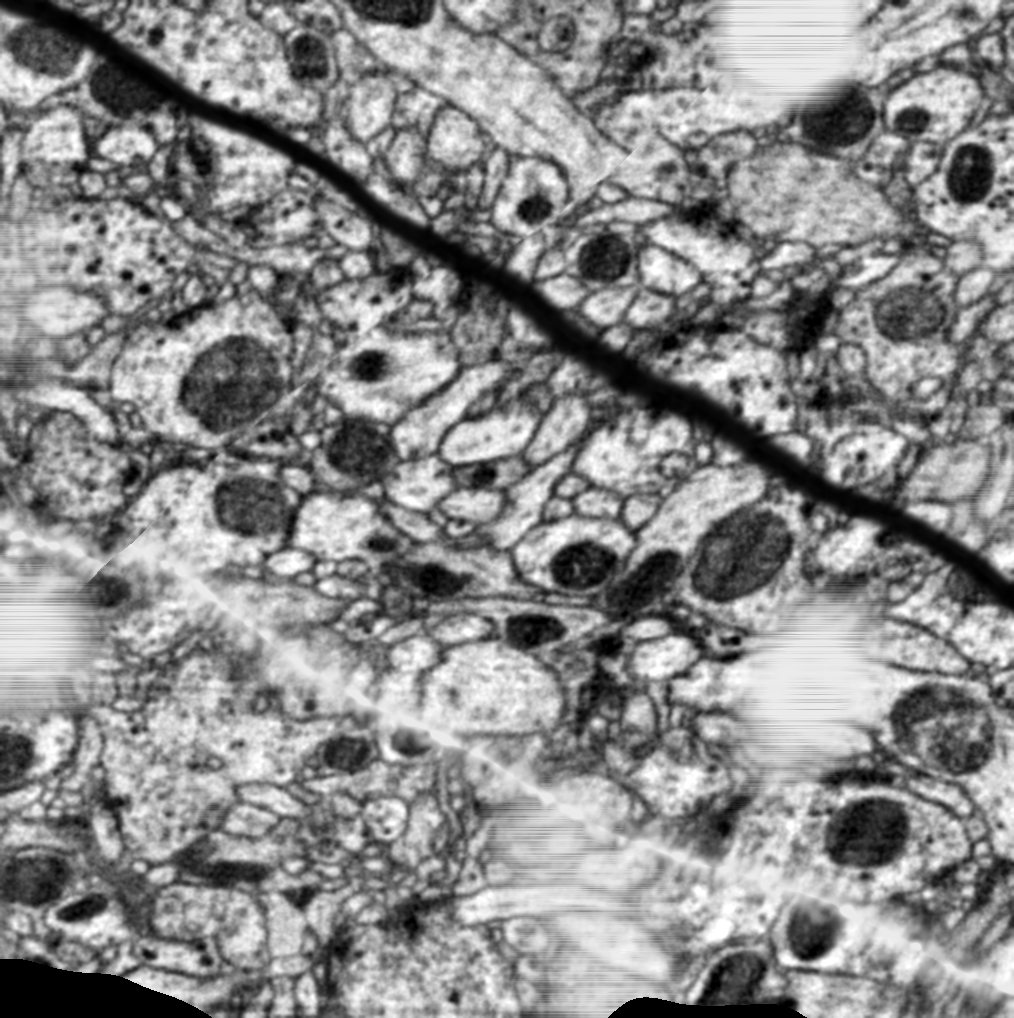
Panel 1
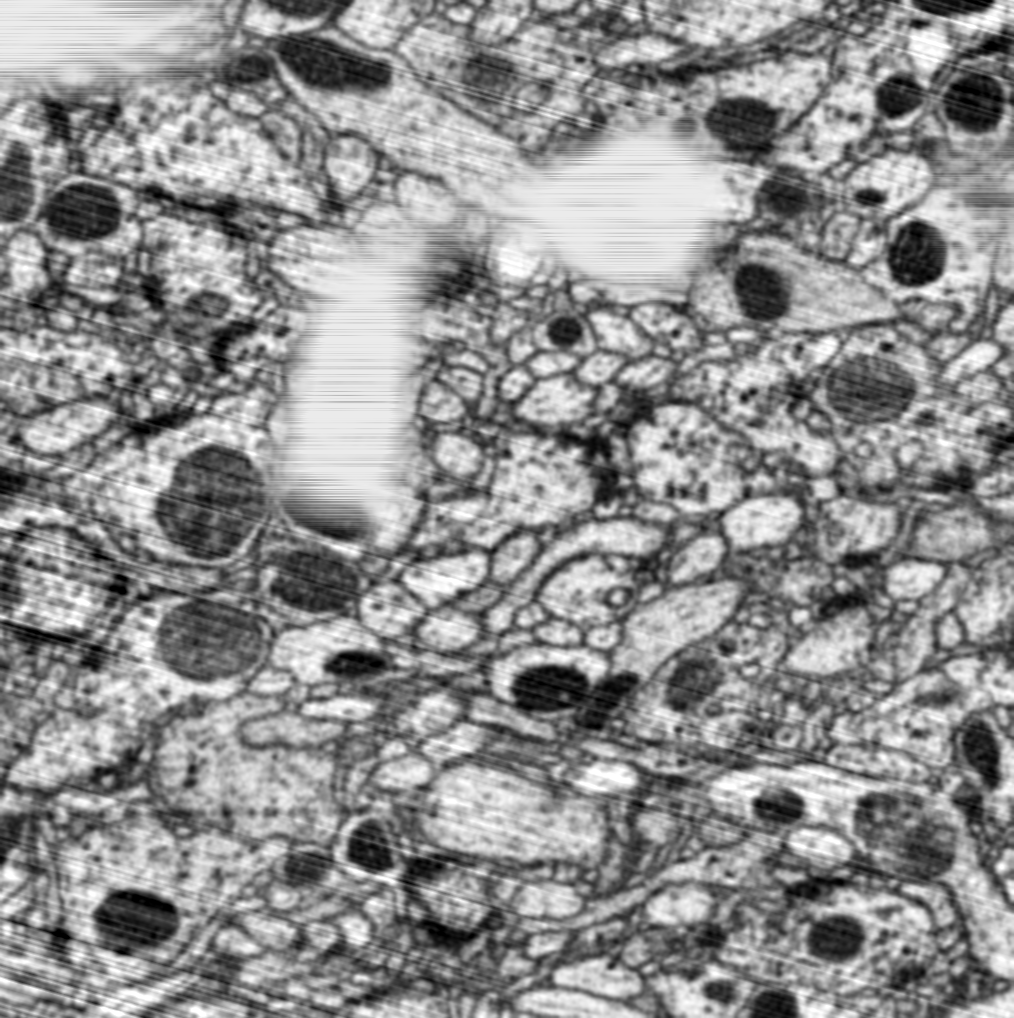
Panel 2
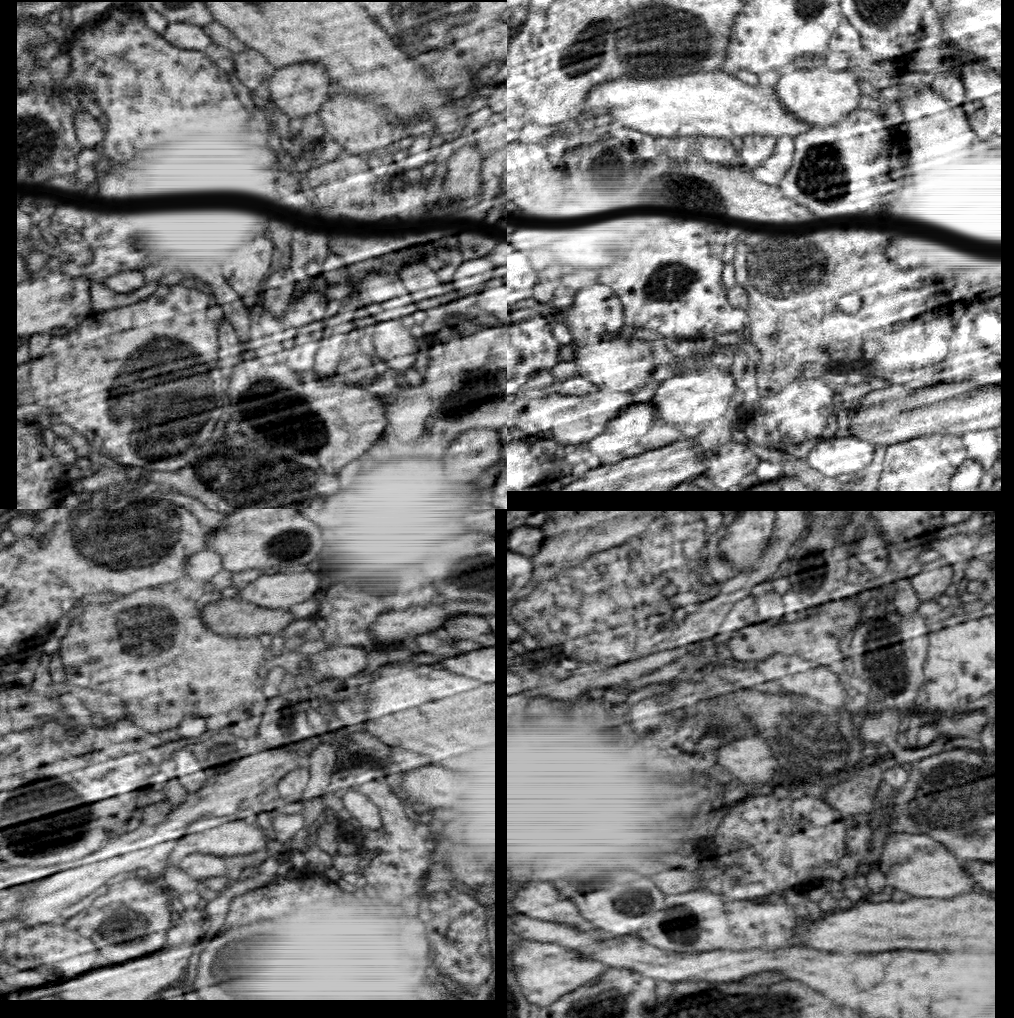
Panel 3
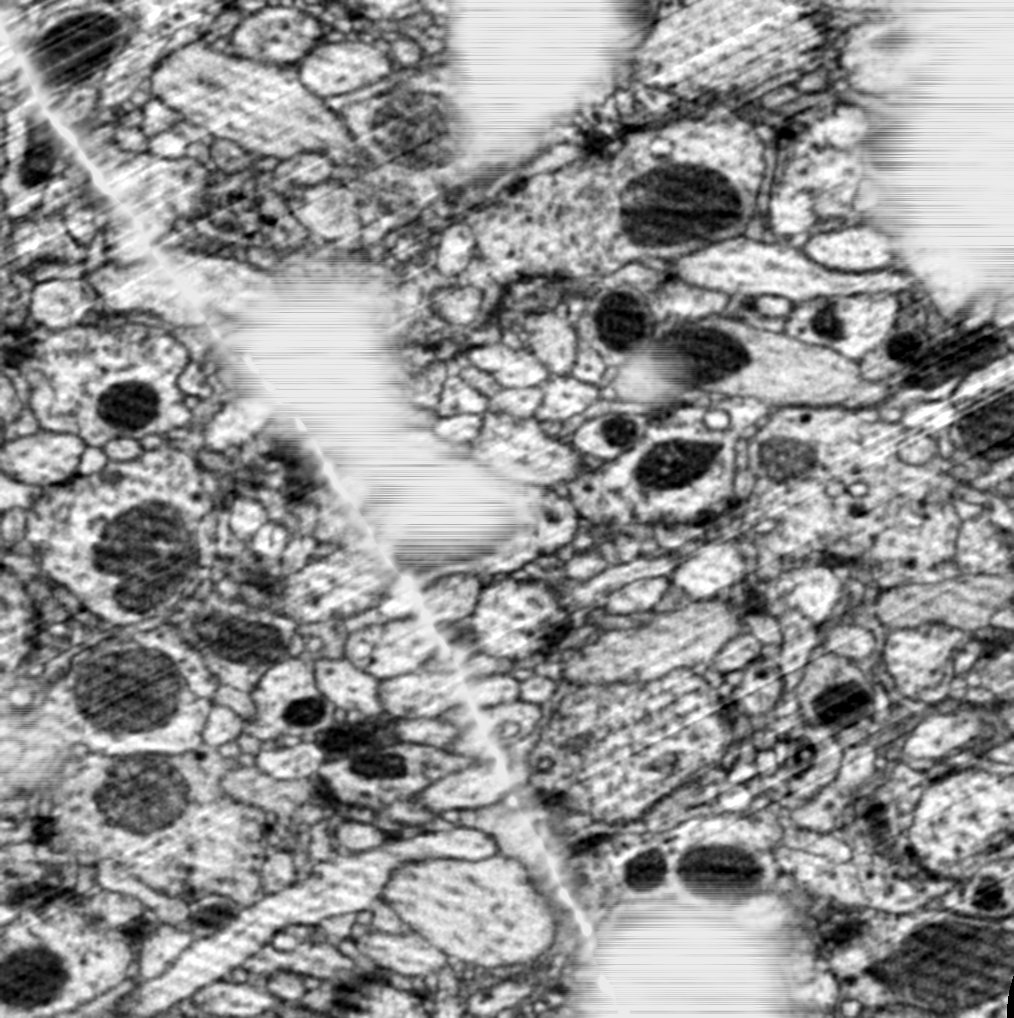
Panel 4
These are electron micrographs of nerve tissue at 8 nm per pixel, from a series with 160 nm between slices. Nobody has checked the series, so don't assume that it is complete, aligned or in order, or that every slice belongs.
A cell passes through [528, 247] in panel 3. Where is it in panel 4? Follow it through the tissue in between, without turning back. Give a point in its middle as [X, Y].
[567, 396]

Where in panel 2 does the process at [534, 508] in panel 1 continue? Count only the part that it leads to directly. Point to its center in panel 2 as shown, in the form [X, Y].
[628, 536]

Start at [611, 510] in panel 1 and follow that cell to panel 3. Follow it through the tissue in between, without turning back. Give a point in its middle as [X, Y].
[490, 519]

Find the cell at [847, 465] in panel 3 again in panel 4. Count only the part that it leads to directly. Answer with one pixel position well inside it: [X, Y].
[855, 641]

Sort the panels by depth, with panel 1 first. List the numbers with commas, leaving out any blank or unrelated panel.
1, 2, 3, 4

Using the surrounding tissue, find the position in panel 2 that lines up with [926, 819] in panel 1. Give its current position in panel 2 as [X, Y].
[895, 924]

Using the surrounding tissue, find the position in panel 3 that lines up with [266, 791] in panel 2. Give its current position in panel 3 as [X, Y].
[178, 685]

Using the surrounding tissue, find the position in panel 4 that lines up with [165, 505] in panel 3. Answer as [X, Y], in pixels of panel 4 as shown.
[138, 657]

